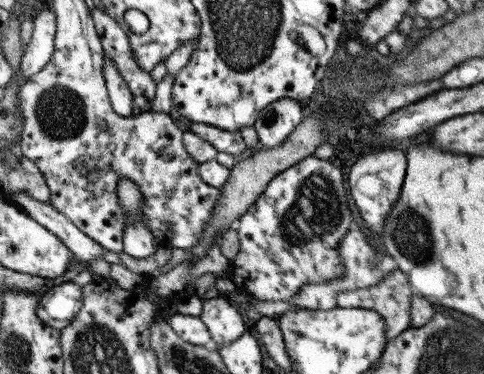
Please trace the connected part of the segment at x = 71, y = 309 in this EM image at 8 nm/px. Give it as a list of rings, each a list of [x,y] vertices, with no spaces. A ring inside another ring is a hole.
[[[74,282],[55,285],[42,295],[38,307],[39,318],[46,326],[64,329],[82,307],[83,291]]]

